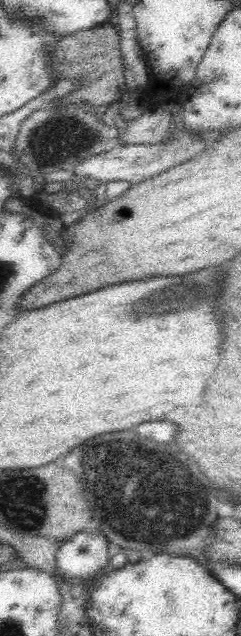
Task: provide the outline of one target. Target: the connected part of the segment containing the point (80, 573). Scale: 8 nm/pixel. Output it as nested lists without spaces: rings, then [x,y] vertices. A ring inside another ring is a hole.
[[[86,529],[75,534],[71,541],[60,543],[56,554],[56,565],[63,577],[81,578],[83,583],[88,583],[99,577],[99,572],[109,562],[113,552],[109,552],[111,545],[101,531]]]

